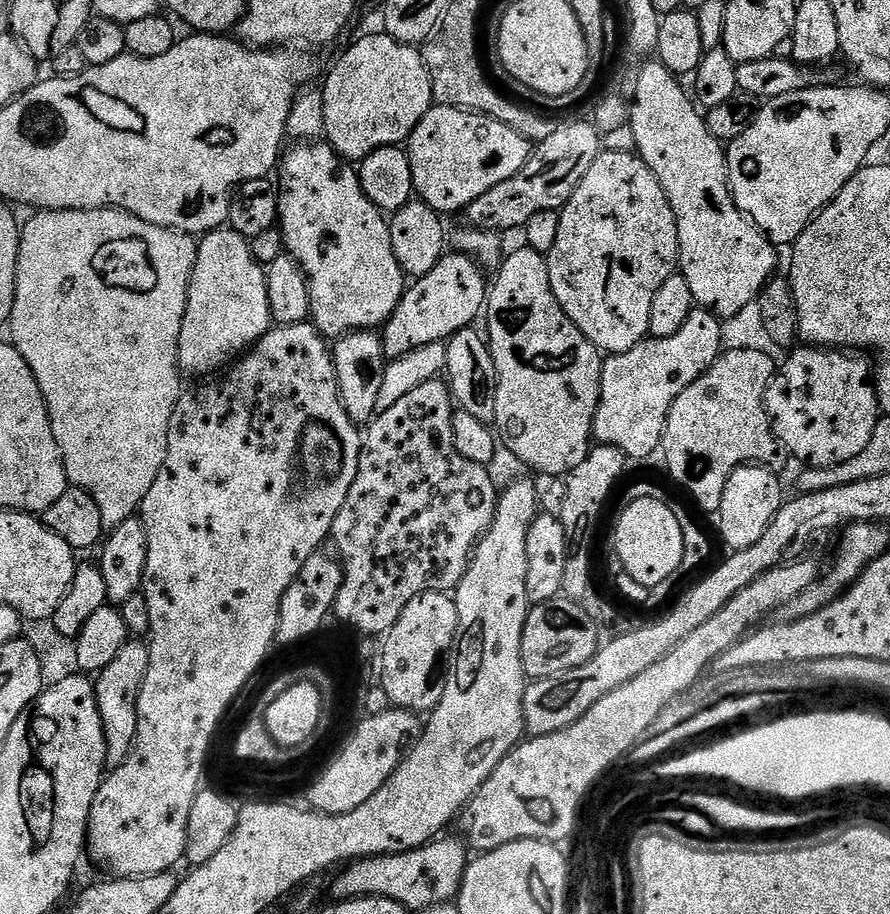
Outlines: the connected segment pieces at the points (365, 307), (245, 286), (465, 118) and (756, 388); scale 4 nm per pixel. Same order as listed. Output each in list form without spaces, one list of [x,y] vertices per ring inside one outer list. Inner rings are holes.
[[[300,142],[295,146],[297,148],[289,147],[283,153],[278,168],[278,227],[284,235],[287,255],[300,263],[308,279],[311,323],[326,338],[339,338],[357,330],[379,329],[394,314],[406,287],[402,266],[398,266],[398,258],[394,258],[385,213],[364,196],[359,171],[349,161],[341,160],[327,142]]]
[[[227,226],[216,228],[199,237],[194,251],[196,261],[188,287],[186,314],[182,318],[182,334],[178,338],[178,360],[185,373],[193,372],[196,376],[204,376],[215,368],[223,369],[229,362],[247,353],[257,340],[268,333],[273,323],[270,296],[266,290],[268,274],[265,265],[259,264],[254,258],[251,243],[245,237]]]
[[[445,104],[433,106],[418,122],[418,126],[406,141],[406,151],[410,158],[410,174],[414,174],[414,192],[434,211],[463,213],[474,202],[474,198],[486,194],[486,190],[498,186],[498,182],[506,182],[506,178],[514,178],[522,166],[526,166],[528,155],[533,145],[524,139],[518,130],[510,130],[493,116],[481,116],[478,112],[466,112],[462,108],[451,108]]]
[[[724,350],[710,366],[710,370],[702,374],[702,378],[686,386],[686,390],[682,390],[678,398],[674,398],[674,406],[670,406],[670,414],[664,427],[662,457],[668,463],[669,474],[692,495],[691,503],[701,513],[719,513],[722,490],[726,490],[726,482],[736,468],[743,468],[746,464],[759,464],[765,468],[780,470],[784,460],[786,461],[784,445],[774,434],[764,405],[768,383],[775,376],[777,367],[777,361],[758,350]]]

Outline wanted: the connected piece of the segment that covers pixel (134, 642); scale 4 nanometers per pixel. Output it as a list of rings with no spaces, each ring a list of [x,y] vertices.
[[[132,638],[122,646],[122,650],[118,650],[114,662],[110,662],[110,666],[106,666],[106,670],[102,670],[95,677],[96,701],[106,734],[109,769],[114,769],[122,762],[126,762],[126,758],[132,752],[134,738],[138,734],[138,706],[136,703],[149,666],[150,654],[147,643],[143,639]]]

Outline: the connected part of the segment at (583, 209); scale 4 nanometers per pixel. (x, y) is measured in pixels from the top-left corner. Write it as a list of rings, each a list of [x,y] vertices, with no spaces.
[[[601,151],[600,157],[594,162],[594,166],[590,166],[590,170],[586,170],[586,178],[582,178],[582,182],[578,182],[574,194],[567,200],[563,208],[559,209],[559,214],[558,238],[554,241],[554,246],[546,253],[550,286],[554,290],[554,298],[558,298],[558,302],[564,313],[570,318],[570,322],[574,322],[574,326],[578,326],[578,330],[582,330],[585,338],[594,347],[600,349],[601,353],[617,356],[618,354],[626,354],[626,350],[634,350],[634,346],[641,344],[649,335],[650,309],[654,302],[654,294],[658,294],[658,290],[661,288],[662,282],[666,282],[666,278],[677,275],[680,262],[678,226],[674,218],[674,210],[670,206],[658,178],[650,170],[650,166],[646,166],[644,159],[635,151]]]

